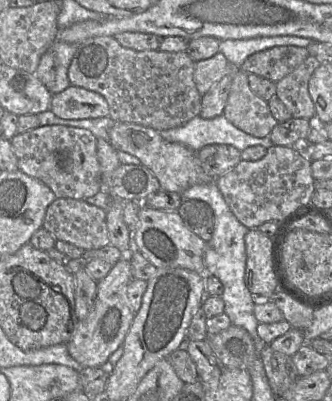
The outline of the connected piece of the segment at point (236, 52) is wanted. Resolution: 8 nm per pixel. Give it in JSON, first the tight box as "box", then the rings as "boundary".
{"box":[220,36,313,68],"boundary":[[[271,36],[257,37],[242,40],[223,40],[220,42],[221,52],[230,65],[240,68],[247,57],[253,53],[272,48],[274,46],[299,46],[307,47],[313,41],[299,36]]]}

